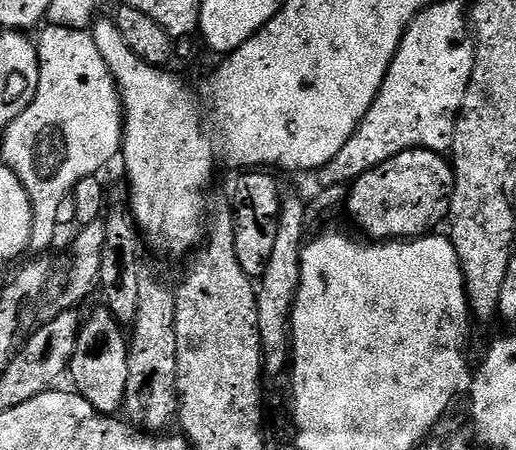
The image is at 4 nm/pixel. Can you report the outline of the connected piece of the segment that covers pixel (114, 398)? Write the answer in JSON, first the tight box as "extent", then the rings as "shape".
{"extent":[68,309,129,416],"shape":[[[100,309],[84,321],[68,371],[74,389],[101,414],[113,416],[122,409],[125,399],[129,346],[122,325],[108,309]]]}

